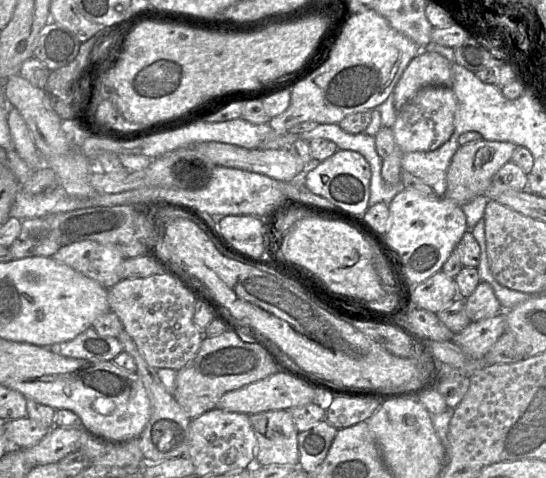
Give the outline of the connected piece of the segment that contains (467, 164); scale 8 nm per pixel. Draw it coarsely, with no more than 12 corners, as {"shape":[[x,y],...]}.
{"shape":[[460,145],[444,197],[463,205],[484,194],[517,145]]}

